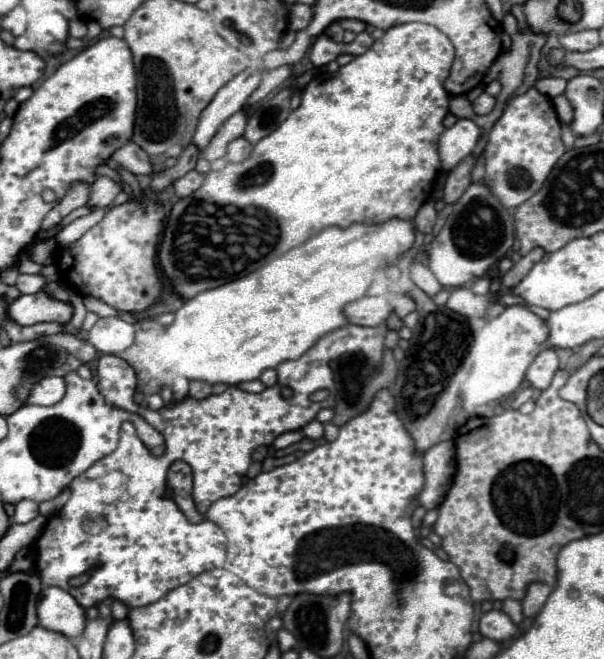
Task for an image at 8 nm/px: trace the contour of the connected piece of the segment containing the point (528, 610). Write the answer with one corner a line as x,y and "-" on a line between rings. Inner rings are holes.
532,583
528,587
528,593
522,601
522,607
524,607
524,617
534,617
540,613
540,609
544,607
548,595
550,595
550,587
546,583

